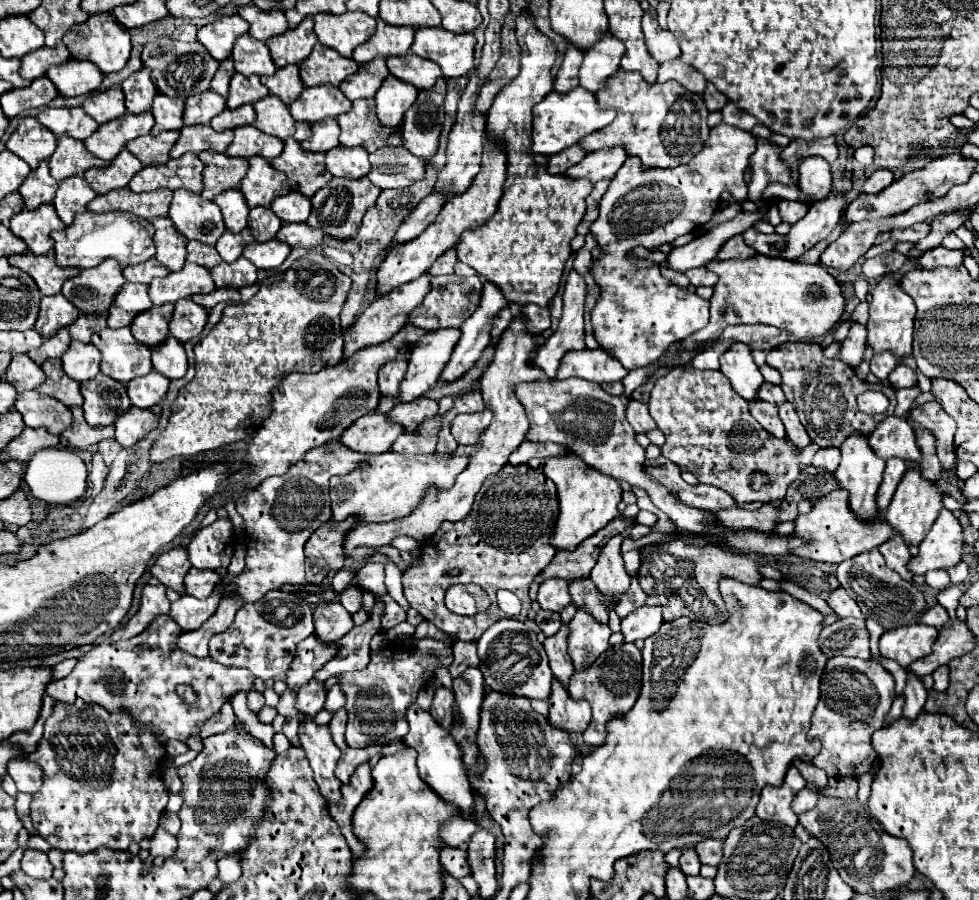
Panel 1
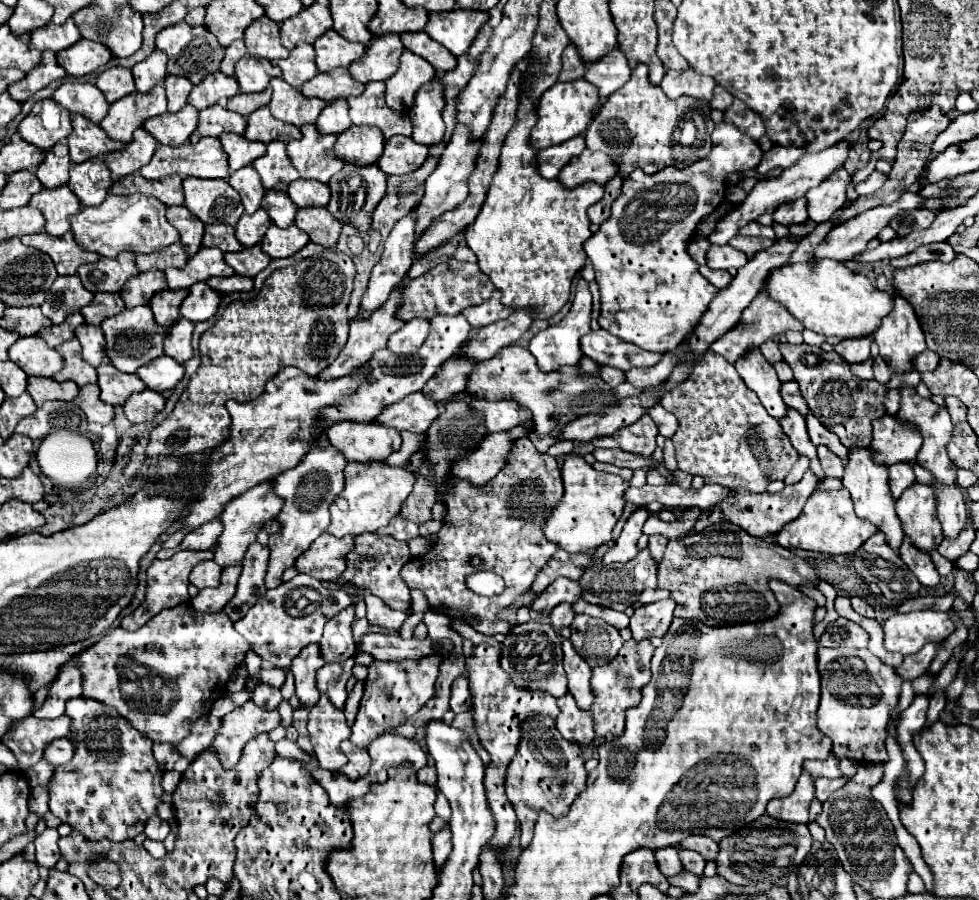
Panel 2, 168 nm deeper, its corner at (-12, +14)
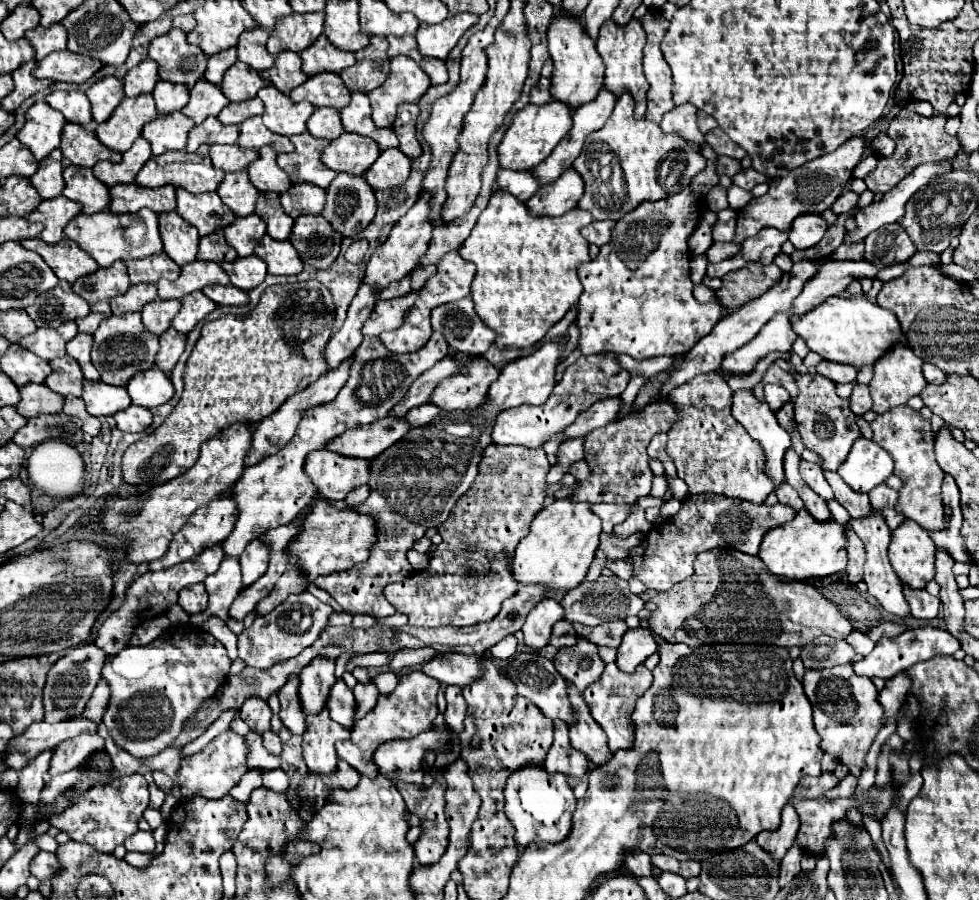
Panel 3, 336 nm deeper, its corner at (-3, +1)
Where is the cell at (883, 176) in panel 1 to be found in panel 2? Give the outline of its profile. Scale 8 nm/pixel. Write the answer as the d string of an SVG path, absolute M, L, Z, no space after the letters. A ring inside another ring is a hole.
M872 172L864 182L860 182L858 186L856 186L856 192L858 192L858 196L868 196L868 194L874 194L876 190L880 190L880 186L886 182L886 178L888 176L884 176L884 174L880 174L880 172Z

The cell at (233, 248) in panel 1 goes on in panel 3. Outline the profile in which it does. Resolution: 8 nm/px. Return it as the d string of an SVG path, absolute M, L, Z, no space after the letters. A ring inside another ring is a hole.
M257 215L237 217L231 227L225 229L225 239L237 251L239 257L253 255L257 241L265 235L265 223Z

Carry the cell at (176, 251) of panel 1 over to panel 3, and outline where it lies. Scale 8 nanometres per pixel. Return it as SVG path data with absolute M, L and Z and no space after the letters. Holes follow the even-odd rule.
M175 211L163 213L159 215L159 233L165 245L165 253L175 263L181 263L183 267L195 261L199 233L191 223L183 221Z

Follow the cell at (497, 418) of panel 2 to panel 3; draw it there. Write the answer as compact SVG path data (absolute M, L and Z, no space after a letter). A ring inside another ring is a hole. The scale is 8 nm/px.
M601 353L601 355L587 355L587 357L579 357L573 365L569 365L563 373L563 379L555 385L555 389L551 391L549 399L535 407L535 405L519 405L513 409L505 409L497 415L495 425L493 425L493 443L495 445L521 445L525 449L539 449L543 447L543 443L563 431L565 427L569 427L571 423L575 423L577 415L585 409L589 409L595 401L605 399L605 397L613 397L613 395L621 395L629 383L629 375L627 371L623 371L619 367L619 363L615 363L615 353Z

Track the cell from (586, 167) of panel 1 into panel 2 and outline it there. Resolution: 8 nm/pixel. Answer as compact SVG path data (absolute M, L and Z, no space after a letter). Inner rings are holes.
M584 150L580 156L574 156L558 174L560 184L564 184L564 188L572 190L584 182L596 182L600 186L604 186L612 176L616 176L618 168L614 166L614 162L610 162L610 158L604 152L592 152L592 150Z

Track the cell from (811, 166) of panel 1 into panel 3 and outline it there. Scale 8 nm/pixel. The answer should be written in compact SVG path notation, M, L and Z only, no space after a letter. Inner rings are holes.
M805 213L799 215L799 219L795 219L795 223L791 225L789 241L795 245L795 249L807 249L821 241L825 229L827 229L827 221L821 215Z

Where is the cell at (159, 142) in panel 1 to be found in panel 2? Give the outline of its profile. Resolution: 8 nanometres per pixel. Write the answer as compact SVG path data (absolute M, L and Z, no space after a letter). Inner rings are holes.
M186 104L176 114L160 114L154 118L148 118L144 122L144 128L160 142L168 146L180 146L184 144L190 134L198 126L198 110L190 104Z

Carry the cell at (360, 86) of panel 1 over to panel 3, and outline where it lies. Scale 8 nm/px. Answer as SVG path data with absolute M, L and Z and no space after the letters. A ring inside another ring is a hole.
M371 37L371 43L355 53L357 63L349 69L343 69L339 77L343 79L349 91L369 93L383 85L389 71L389 57L387 57L387 39Z

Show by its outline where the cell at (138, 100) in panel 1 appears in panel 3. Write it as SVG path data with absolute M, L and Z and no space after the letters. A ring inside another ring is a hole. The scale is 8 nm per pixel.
M145 59L125 75L125 95L137 97L143 93L151 93L157 81L157 63L153 59Z

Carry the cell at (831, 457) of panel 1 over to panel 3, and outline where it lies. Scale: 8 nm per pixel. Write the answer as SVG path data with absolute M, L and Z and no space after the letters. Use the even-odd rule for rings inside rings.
M801 461L799 471L801 471L805 483L807 483L807 485L809 485L809 487L819 495L819 497L823 497L825 501L833 499L833 495L831 495L831 485L829 485L827 479L823 477L823 471L821 471L821 467L819 467L817 463Z

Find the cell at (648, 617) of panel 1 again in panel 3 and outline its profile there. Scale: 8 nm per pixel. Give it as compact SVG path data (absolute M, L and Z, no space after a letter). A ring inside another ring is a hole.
M643 627L629 629L623 635L623 641L617 649L617 665L623 671L631 673L631 671L635 671L637 665L641 665L655 651L657 651L657 643L649 629L643 629Z

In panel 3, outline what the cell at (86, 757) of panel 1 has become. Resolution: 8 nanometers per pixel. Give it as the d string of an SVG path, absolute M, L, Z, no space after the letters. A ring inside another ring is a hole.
M105 749L95 751L87 759L81 775L91 777L93 785L85 793L67 789L65 795L71 797L71 805L61 813L51 813L47 821L49 825L65 831L73 841L87 843L99 853L113 853L117 845L123 845L123 841L137 831L137 823L143 817L143 811L149 807L149 783L139 773L117 777L111 767L111 757Z

